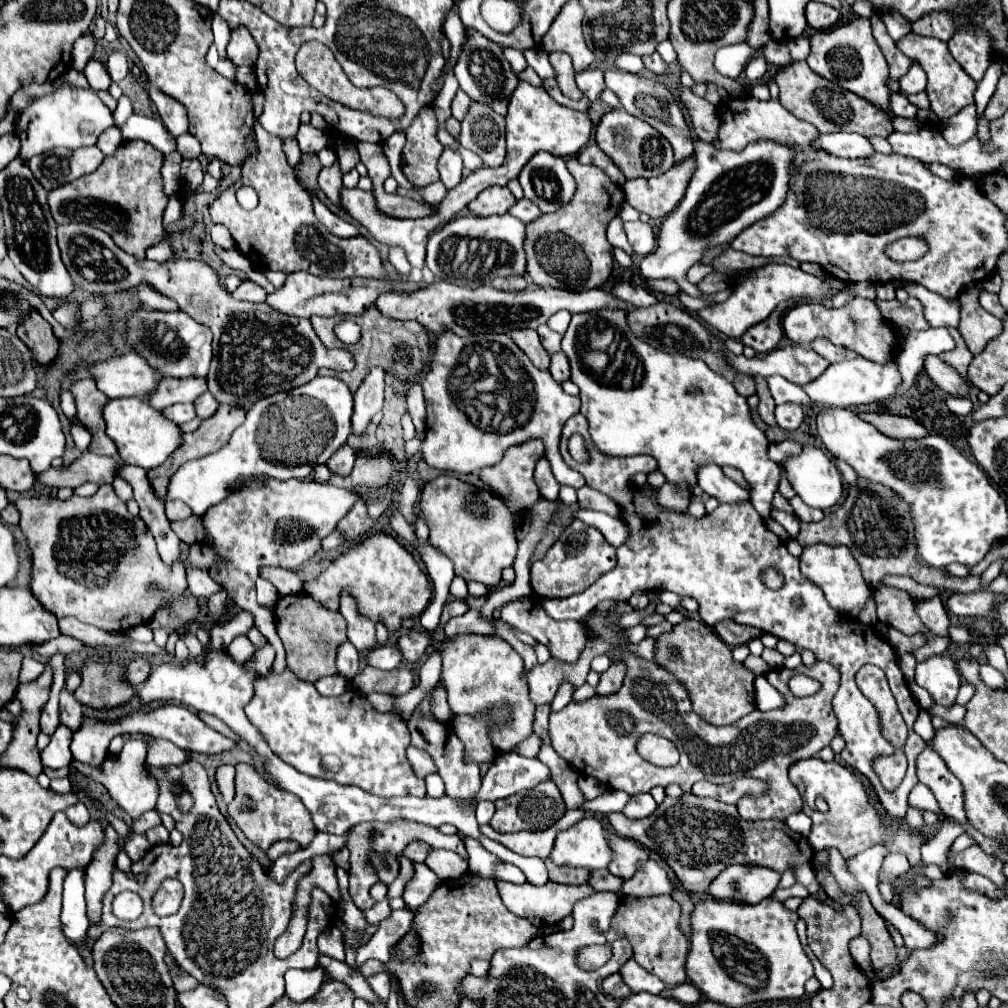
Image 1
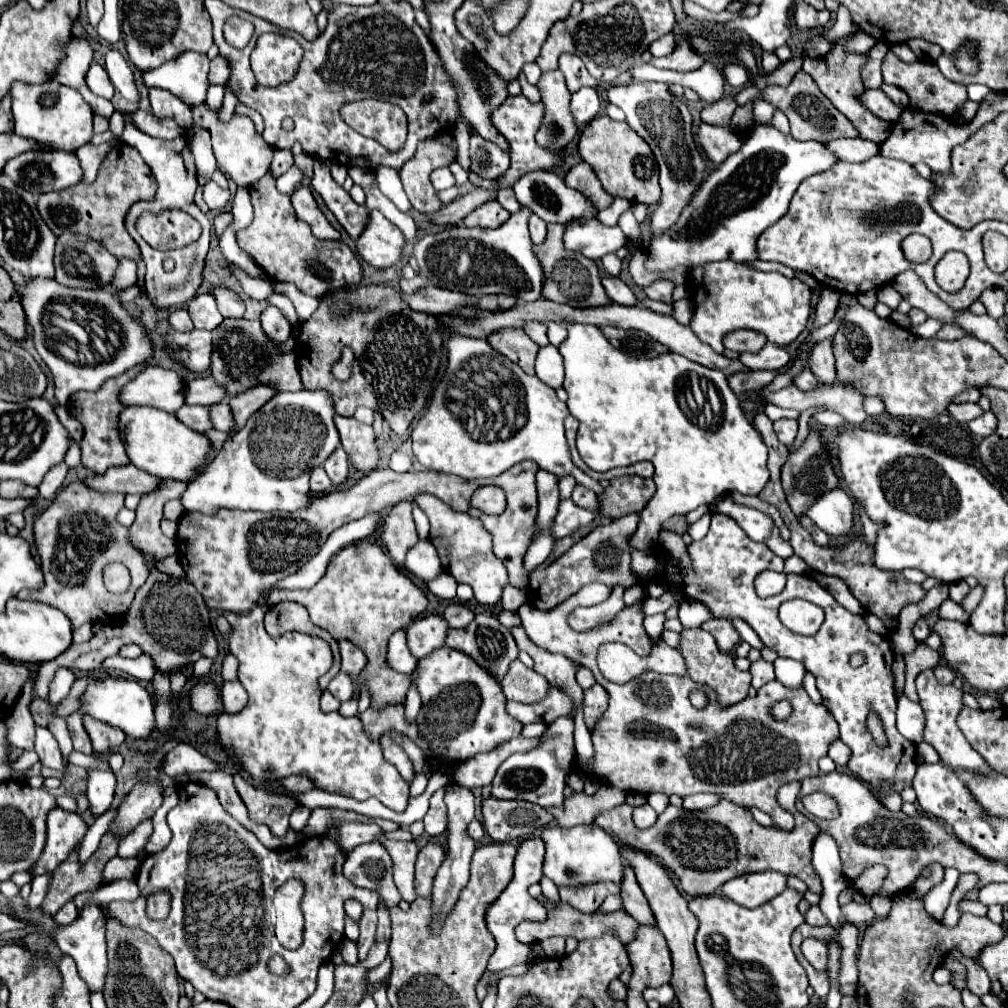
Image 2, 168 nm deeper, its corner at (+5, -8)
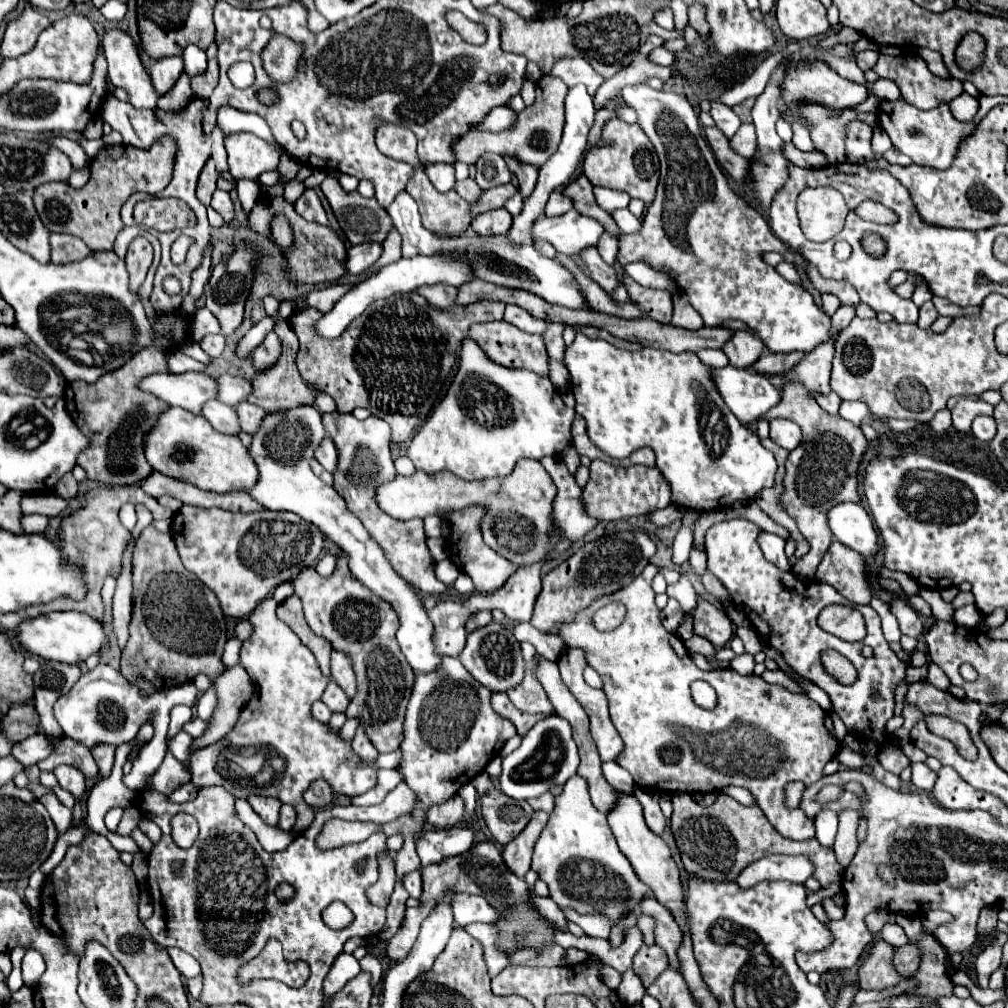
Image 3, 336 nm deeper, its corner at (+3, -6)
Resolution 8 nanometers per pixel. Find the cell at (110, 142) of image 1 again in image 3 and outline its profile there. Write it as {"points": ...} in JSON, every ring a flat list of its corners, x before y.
{"points":[[80,169,80,171,74,171,70,177,68,177,68,185,72,185,74,189,80,189,88,183,88,177,90,177,90,171,88,169]]}

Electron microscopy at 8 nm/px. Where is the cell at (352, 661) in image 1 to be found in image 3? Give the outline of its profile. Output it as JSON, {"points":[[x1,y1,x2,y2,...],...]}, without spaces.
{"points":[[334,681,328,683,324,695,322,695,322,703,332,711,332,713,344,713,346,705,350,703,346,693,342,693,342,689,338,689,338,685,334,685]]}

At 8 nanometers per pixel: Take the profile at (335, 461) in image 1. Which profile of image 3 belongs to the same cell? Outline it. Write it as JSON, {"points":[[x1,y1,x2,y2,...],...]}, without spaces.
{"points":[[324,437,322,441,320,441,320,445,316,447,316,451,314,451,314,457,318,459,318,463,326,469,326,471,334,471,334,465,336,465,336,459,338,459,338,455,336,455,336,449,334,449,334,443,330,441,330,437]]}

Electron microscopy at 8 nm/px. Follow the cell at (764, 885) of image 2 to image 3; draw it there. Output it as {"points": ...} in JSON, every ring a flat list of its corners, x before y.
{"points":[[766,855,738,875,742,887,758,881,790,881,804,885,814,875,814,863,806,855]]}

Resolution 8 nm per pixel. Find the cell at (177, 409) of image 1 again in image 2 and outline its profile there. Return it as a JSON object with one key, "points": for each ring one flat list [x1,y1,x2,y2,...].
{"points":[[184,405,174,415,178,421,182,421,186,427,192,427,198,433,204,433,212,427,208,419,208,407,202,407,202,405,192,405,192,407]]}

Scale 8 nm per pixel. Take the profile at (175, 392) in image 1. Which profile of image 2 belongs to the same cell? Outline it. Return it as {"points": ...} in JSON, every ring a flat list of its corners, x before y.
{"points":[[196,377,184,385,184,401,188,405,212,405,224,397,224,389,212,377]]}

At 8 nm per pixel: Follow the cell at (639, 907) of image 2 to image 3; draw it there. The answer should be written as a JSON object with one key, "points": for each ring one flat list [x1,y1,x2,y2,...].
{"points":[[646,897,646,901,642,901,640,911,656,917,656,929,654,929,656,931,656,945,660,945,668,953,670,967,678,971,680,969,678,947,682,943,682,931,680,931,680,925,674,921,674,915,670,913,670,909,660,905,652,897]]}

